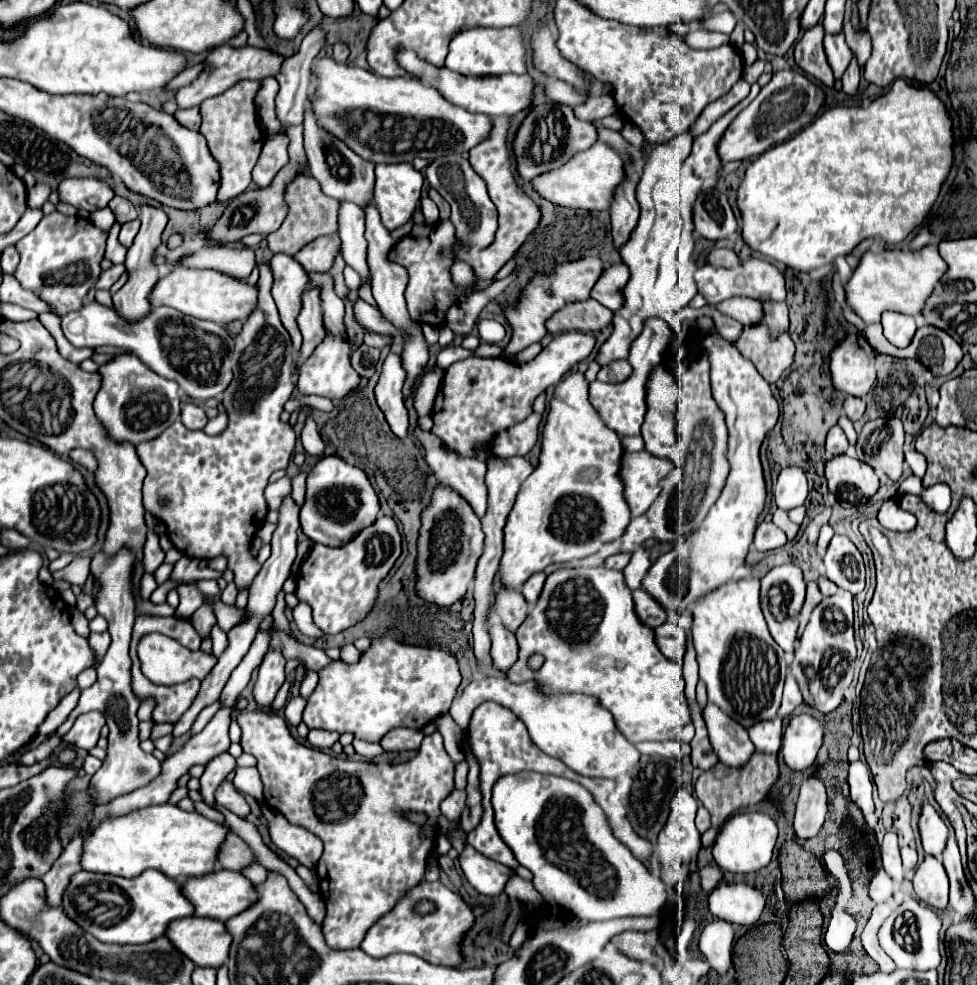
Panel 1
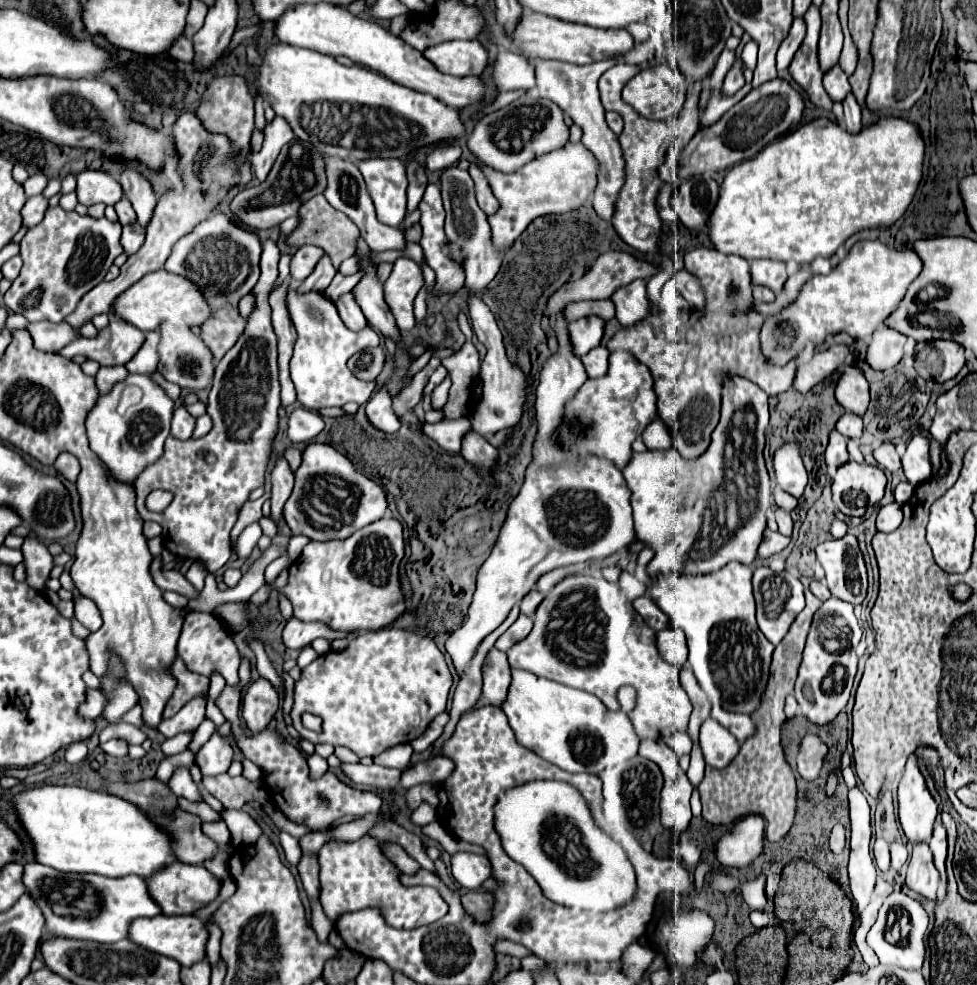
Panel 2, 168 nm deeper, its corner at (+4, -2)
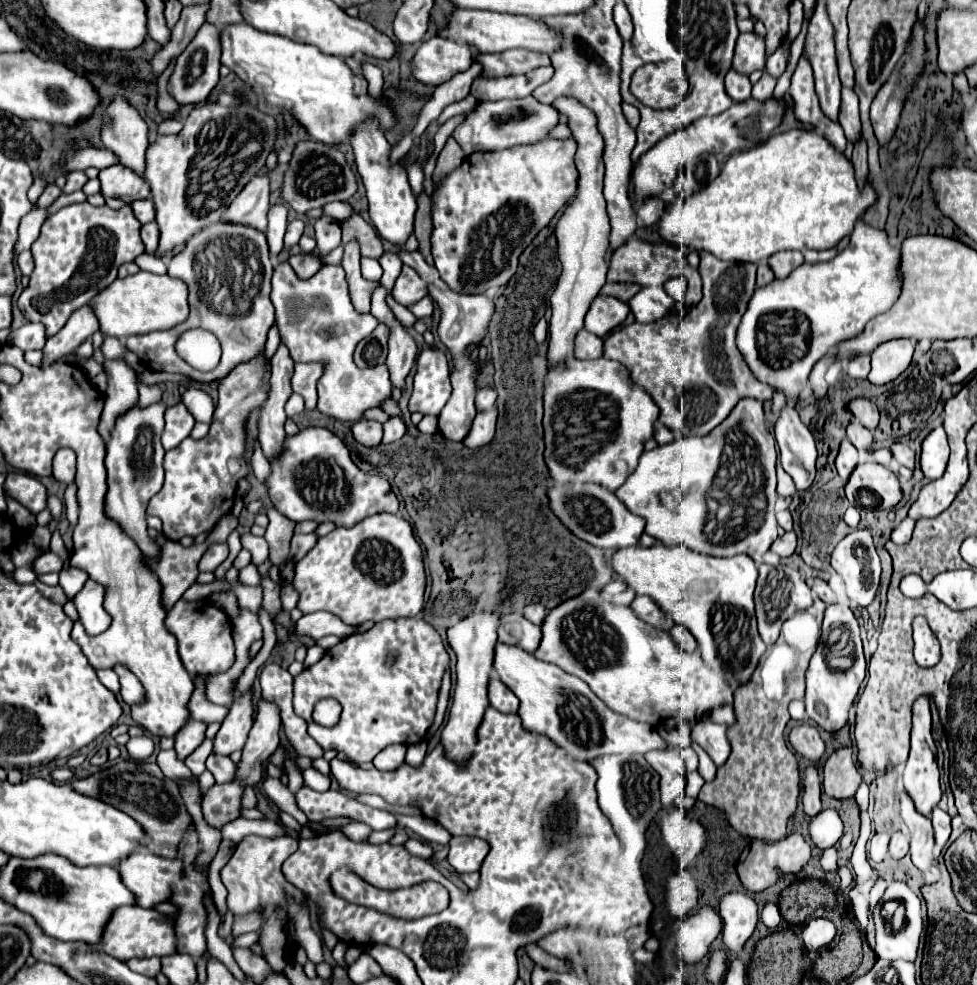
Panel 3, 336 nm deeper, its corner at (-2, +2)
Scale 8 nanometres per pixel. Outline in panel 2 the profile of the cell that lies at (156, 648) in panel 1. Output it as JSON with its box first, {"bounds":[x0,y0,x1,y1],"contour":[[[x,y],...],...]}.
{"bounds":[179,612,241,686],"contour":[[[189,612],[185,616],[183,630],[179,636],[179,654],[191,672],[209,676],[213,670],[219,670],[223,674],[223,678],[227,680],[227,684],[231,684],[231,686],[239,684],[237,670],[239,670],[241,658],[239,658],[237,646],[233,644],[231,632],[225,628],[225,624],[221,620],[217,620],[217,616],[207,614],[207,612]]]}

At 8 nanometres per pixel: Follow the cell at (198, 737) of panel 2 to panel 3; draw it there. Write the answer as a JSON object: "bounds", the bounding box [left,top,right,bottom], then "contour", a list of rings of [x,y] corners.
{"bounds":[185,740,213,776],"contour":[[[203,740],[203,744],[191,754],[185,758],[185,766],[195,774],[195,776],[201,776],[205,772],[205,760],[207,756],[211,754],[213,750],[213,742],[211,740]]]}

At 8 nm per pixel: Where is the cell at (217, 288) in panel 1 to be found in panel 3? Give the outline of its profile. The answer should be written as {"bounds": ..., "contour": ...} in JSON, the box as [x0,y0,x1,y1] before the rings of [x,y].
{"bounds":[89,272,189,338],"contour":[[[139,272],[129,278],[113,280],[101,294],[97,294],[89,306],[99,320],[99,330],[105,336],[127,338],[133,334],[149,334],[155,330],[167,330],[183,322],[189,314],[187,286],[171,276],[157,276],[151,272]]]}

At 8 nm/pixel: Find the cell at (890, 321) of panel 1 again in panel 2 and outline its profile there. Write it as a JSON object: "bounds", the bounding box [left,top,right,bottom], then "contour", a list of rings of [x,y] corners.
{"bounds":[867,326,907,370],"contour":[[[879,326],[871,338],[871,344],[867,348],[867,362],[873,370],[889,370],[899,364],[903,358],[903,346],[907,342],[907,336],[899,334],[897,330],[891,330],[889,326]]]}

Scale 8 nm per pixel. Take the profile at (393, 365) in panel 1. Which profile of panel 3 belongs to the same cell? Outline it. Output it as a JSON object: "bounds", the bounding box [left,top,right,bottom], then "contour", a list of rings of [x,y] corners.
{"bounds":[351,420,383,448],"contour":[[[359,420],[351,426],[351,434],[353,434],[355,442],[359,442],[361,446],[373,448],[381,442],[383,426],[379,422],[373,422],[373,420]]]}

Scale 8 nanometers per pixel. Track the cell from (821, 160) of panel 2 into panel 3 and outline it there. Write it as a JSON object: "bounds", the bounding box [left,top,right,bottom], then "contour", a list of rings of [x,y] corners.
{"bounds":[659,130,877,262],"contour":[[[789,130],[785,134],[769,136],[763,144],[733,152],[721,166],[719,176],[691,194],[689,198],[675,196],[665,204],[659,218],[659,236],[665,242],[685,250],[703,250],[719,260],[751,262],[767,260],[781,250],[825,250],[839,244],[841,238],[853,232],[857,218],[875,204],[877,194],[867,184],[863,192],[857,190],[851,162],[839,154],[825,138],[809,130]]]}

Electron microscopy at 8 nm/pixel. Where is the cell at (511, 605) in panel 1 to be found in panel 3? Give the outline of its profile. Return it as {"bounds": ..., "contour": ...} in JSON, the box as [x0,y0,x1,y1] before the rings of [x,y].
{"bounds":[499,612,541,650],"contour":[[[513,612],[501,618],[499,626],[499,642],[519,646],[523,650],[537,650],[537,644],[541,642],[541,626],[529,622],[523,614]]]}

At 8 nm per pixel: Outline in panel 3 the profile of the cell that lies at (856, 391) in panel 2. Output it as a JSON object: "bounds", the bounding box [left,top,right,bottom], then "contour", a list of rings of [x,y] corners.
{"bounds":[849,398,879,430],"contour":[[[857,398],[849,404],[853,416],[867,428],[867,430],[875,430],[879,426],[879,410],[871,400],[865,398]]]}

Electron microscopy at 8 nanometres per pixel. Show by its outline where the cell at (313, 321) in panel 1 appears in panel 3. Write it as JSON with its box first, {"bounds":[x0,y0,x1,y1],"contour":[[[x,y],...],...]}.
{"bounds":[313,216,341,254],"contour":[[[321,216],[313,228],[315,228],[317,248],[321,250],[321,254],[327,254],[341,244],[341,226],[337,220],[329,216]]]}

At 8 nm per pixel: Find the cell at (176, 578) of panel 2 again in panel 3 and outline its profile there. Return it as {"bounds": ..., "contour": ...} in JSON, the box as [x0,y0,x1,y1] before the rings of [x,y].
{"bounds":[105,402,165,556],"contour":[[[157,402],[145,410],[135,406],[133,410],[125,412],[107,442],[107,494],[105,494],[105,516],[121,526],[125,534],[129,534],[139,550],[147,556],[157,556],[159,546],[147,536],[147,504],[151,496],[155,496],[163,486],[163,456],[165,450],[161,446],[161,432],[163,432],[163,414],[165,404]]]}

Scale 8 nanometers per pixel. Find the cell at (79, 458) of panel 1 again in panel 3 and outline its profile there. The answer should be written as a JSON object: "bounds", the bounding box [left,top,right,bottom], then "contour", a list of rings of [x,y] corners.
{"bounds":[53,448,75,484],"contour":[[[71,448],[57,450],[53,458],[53,476],[65,484],[71,484],[75,480],[75,452]]]}

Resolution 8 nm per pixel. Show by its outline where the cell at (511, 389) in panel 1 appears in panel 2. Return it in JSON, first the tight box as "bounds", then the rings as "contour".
{"bounds":[569,318,605,358],"contour":[[[581,318],[581,320],[569,324],[571,352],[577,358],[583,358],[583,354],[587,354],[595,346],[599,346],[599,342],[603,338],[603,324],[605,322],[601,318]]]}

